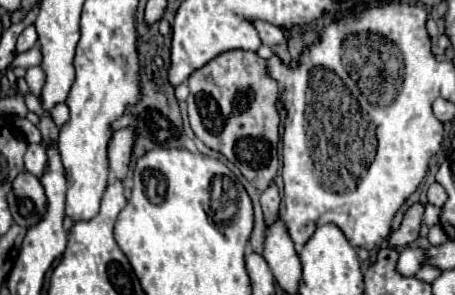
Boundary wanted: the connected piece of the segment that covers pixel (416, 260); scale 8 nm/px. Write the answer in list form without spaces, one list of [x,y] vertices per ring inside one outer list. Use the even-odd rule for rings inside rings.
[[[403,248],[399,252],[399,262],[397,262],[397,272],[405,278],[415,276],[415,272],[421,268],[423,264],[423,250],[421,248]]]

